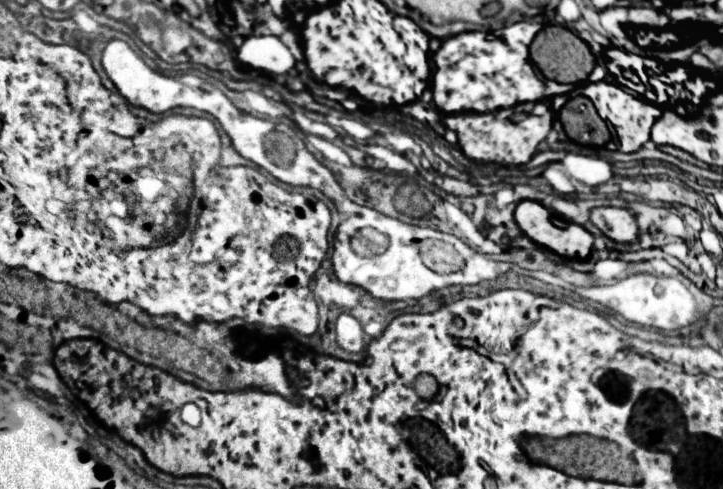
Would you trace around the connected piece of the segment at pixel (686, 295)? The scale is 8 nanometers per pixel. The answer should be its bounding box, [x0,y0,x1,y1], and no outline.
[574,272,696,330]

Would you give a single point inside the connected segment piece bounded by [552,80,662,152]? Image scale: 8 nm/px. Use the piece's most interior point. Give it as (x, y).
(632, 118)

